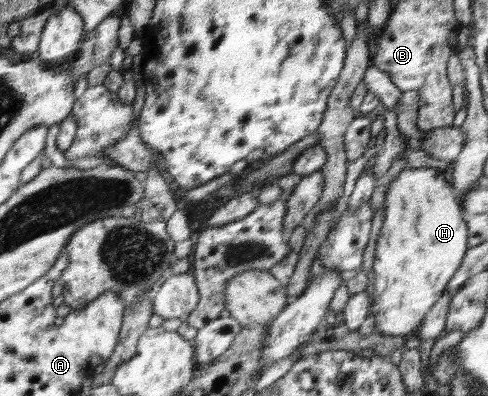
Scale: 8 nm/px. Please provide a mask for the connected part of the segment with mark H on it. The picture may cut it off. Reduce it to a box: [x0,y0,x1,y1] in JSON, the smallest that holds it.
[375,167,467,334]

